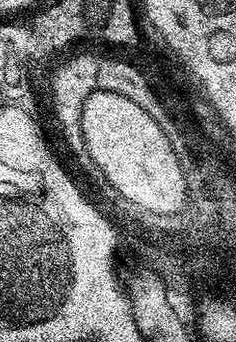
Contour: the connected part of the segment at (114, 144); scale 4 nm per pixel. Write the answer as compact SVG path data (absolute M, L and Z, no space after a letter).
M96 89L81 111L81 131L93 163L129 202L146 212L178 213L188 204L186 175L169 139L142 107L111 90Z

